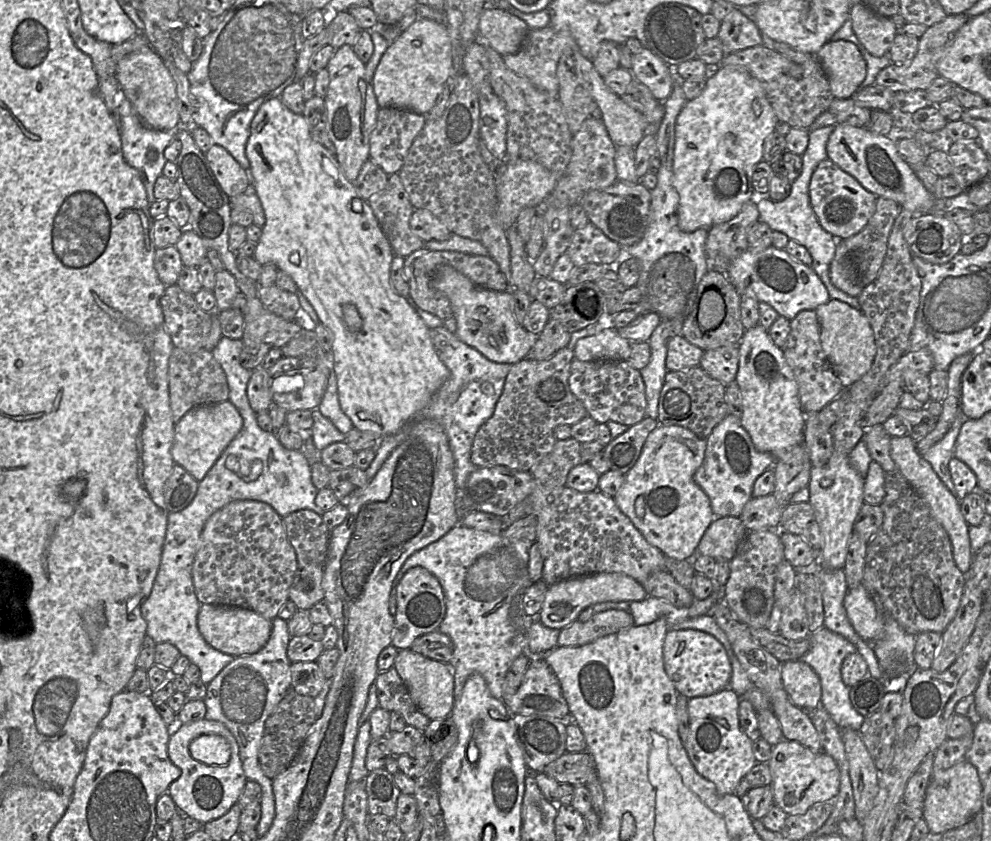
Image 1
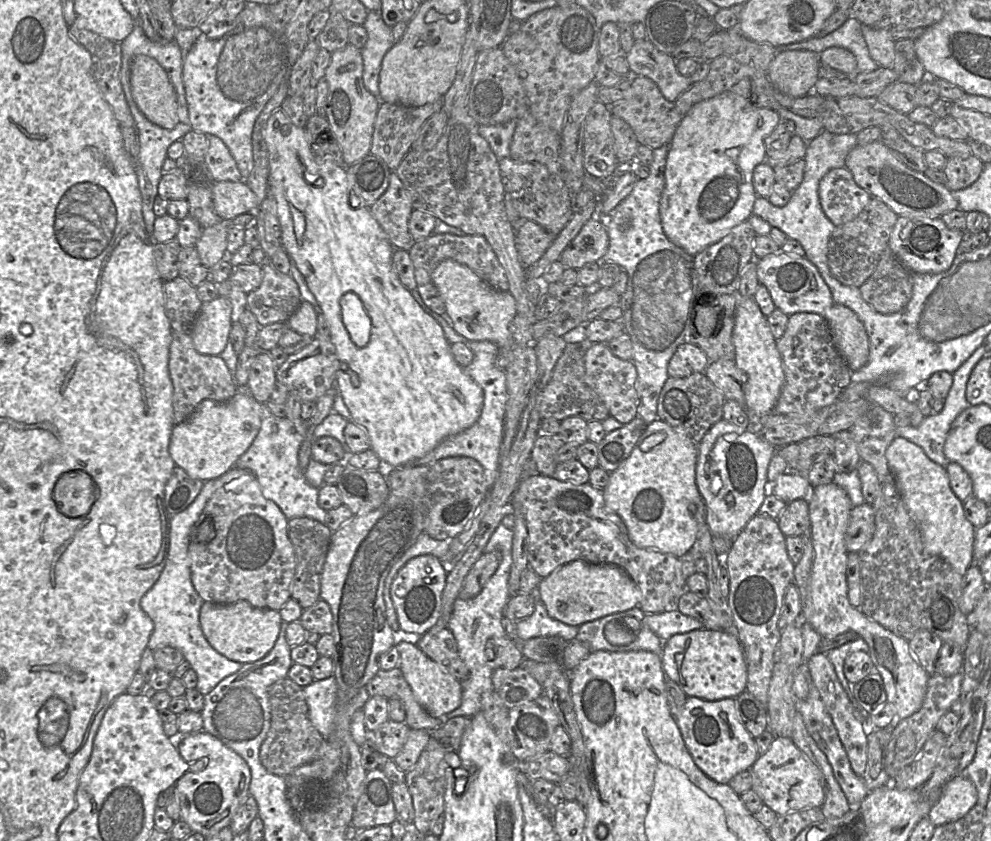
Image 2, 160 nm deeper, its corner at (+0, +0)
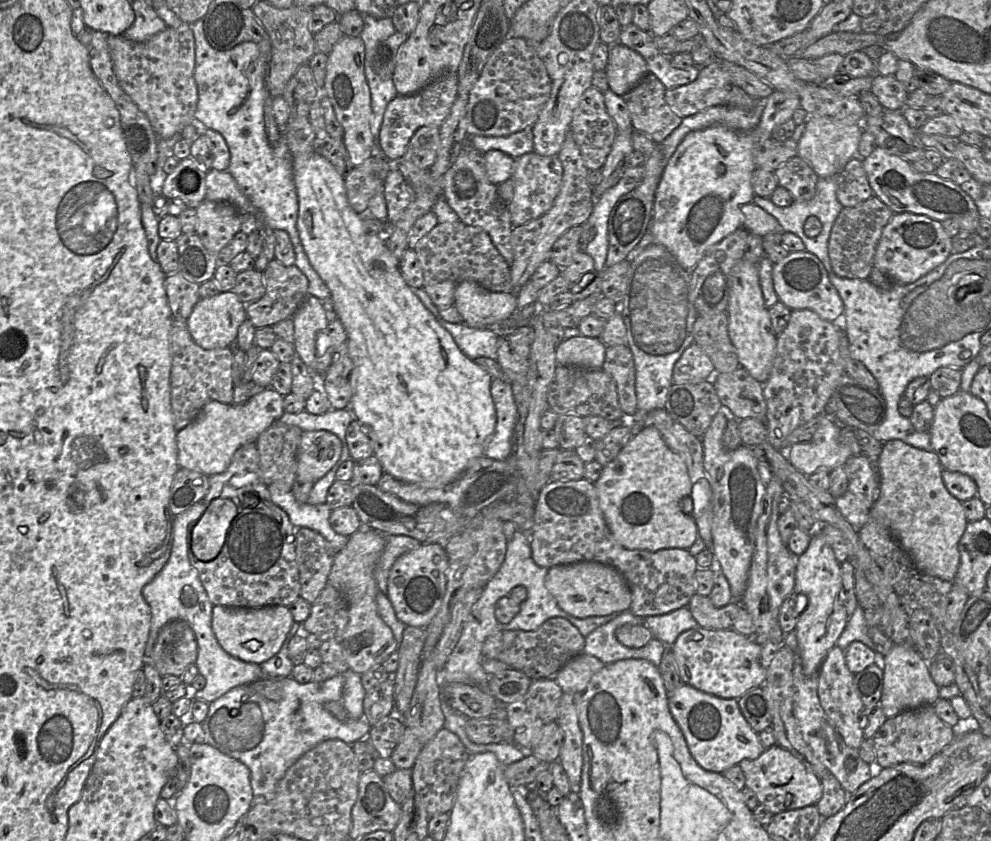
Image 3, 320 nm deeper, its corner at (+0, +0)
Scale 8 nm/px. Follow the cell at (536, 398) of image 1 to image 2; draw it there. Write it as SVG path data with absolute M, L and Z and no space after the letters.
M592 342L568 344L558 359L551 380L537 395L537 408L541 419L555 418L559 421L570 416L579 416L587 422L603 421L610 416L609 410L599 395L586 383L584 352Z

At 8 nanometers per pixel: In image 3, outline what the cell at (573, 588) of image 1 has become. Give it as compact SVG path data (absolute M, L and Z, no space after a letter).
M595 561L555 565L548 569L545 585L558 606L576 618L607 616L629 611L632 594L625 577L615 567Z

